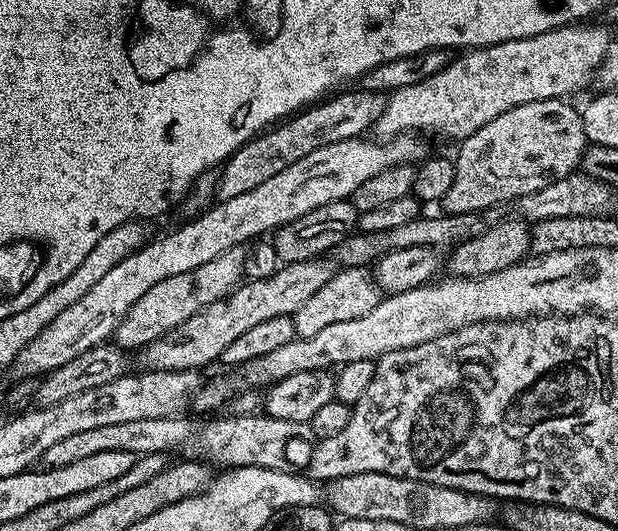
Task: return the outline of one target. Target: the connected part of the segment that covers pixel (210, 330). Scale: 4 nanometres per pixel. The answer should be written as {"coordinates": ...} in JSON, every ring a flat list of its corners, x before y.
{"coordinates":[[332,260,290,261,282,264,273,276,259,280,246,280,237,286,224,301,211,303,211,307,203,307,187,323,179,323,167,335,155,339,140,350,142,366,155,371,194,371,204,370,204,365,220,362,227,346,239,339,251,327,264,323,266,319,275,319,275,315,292,317,333,277,335,265]]}

